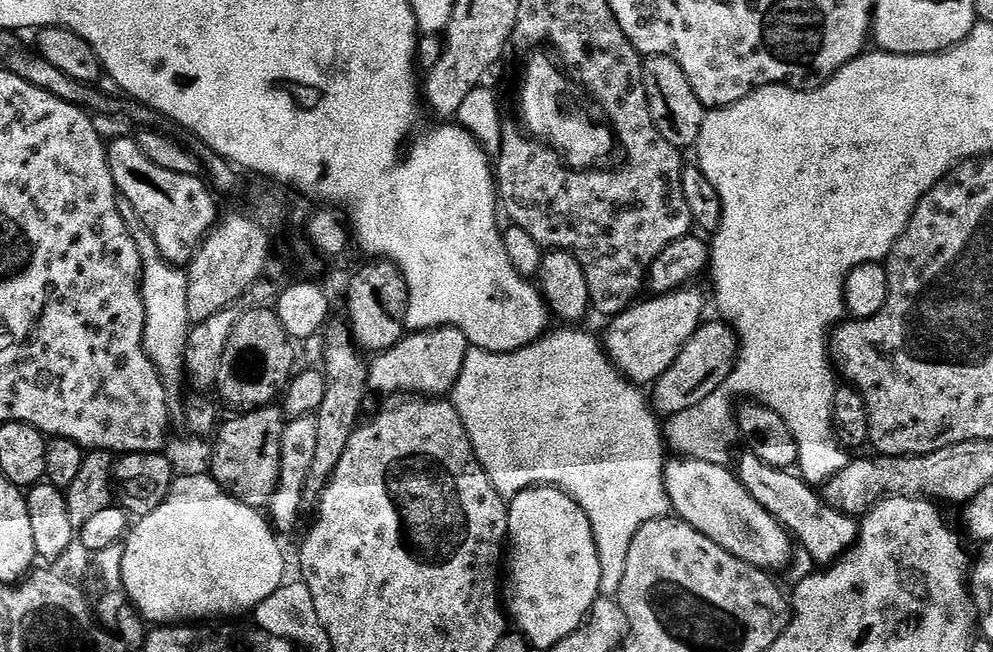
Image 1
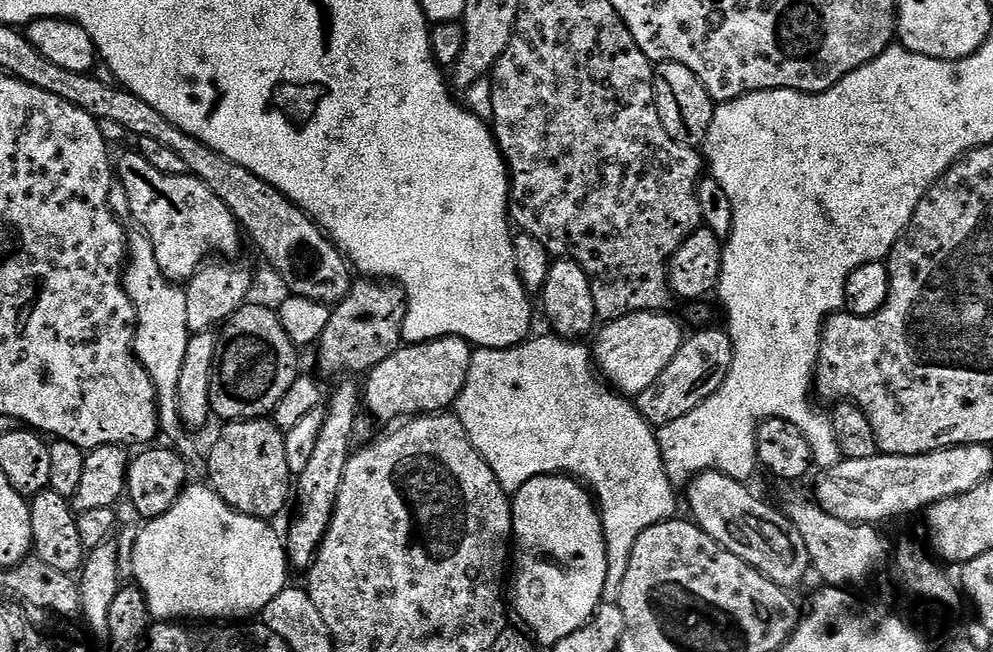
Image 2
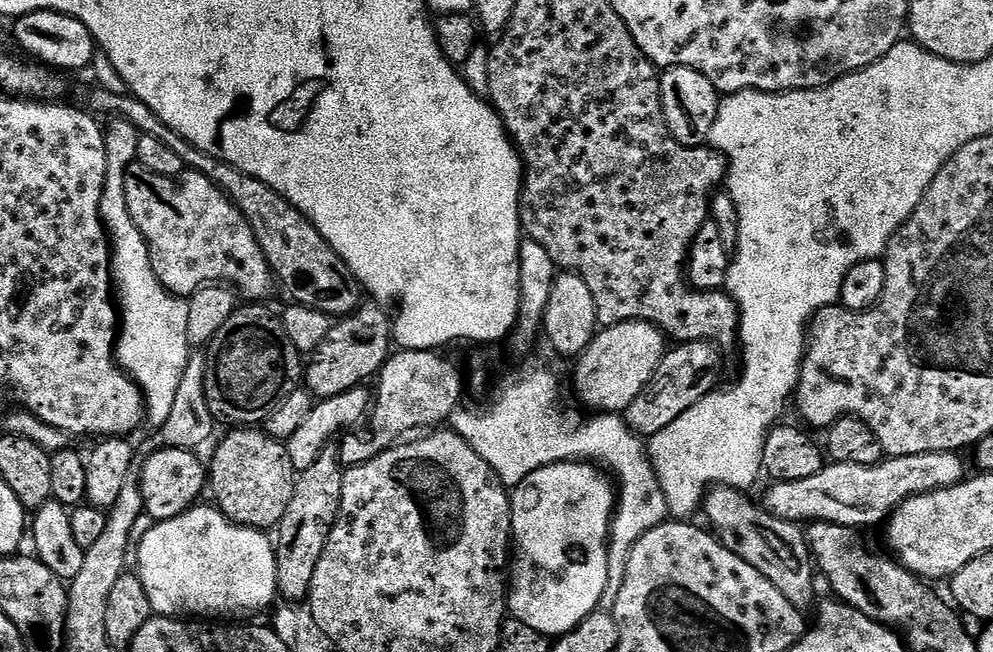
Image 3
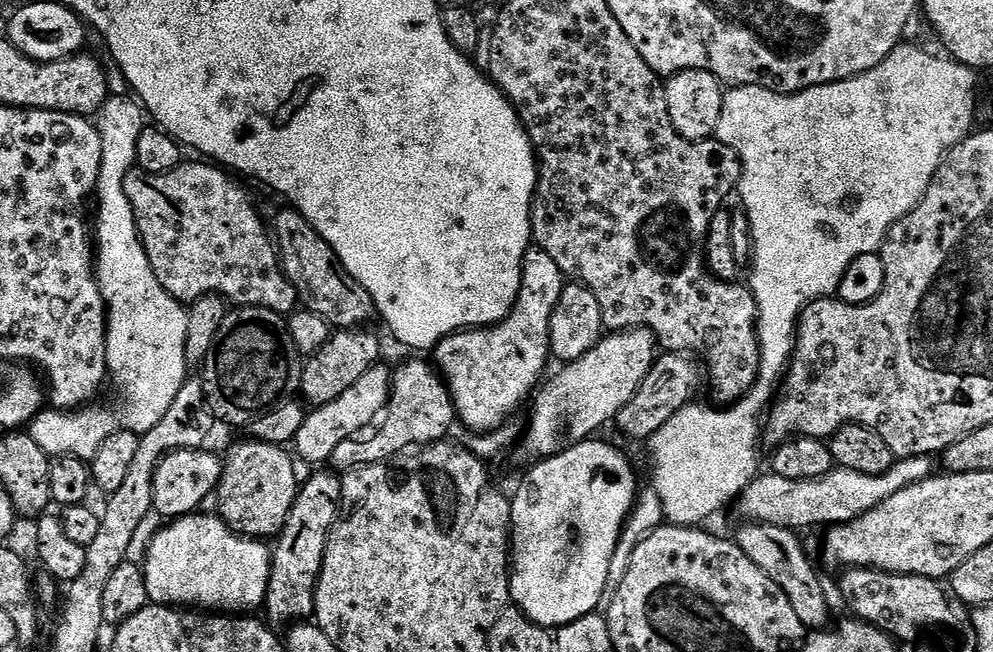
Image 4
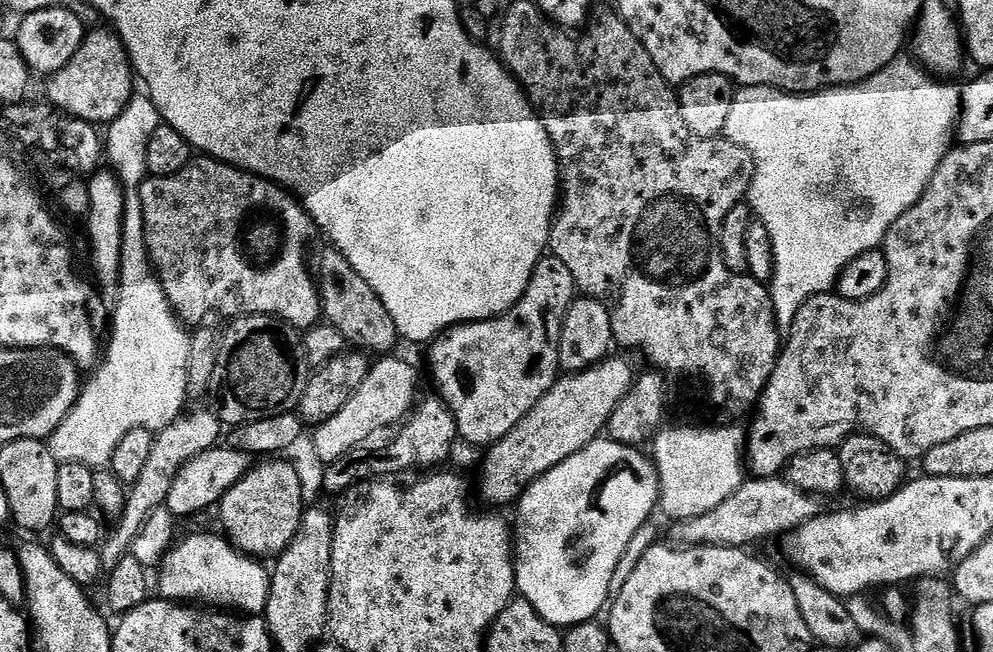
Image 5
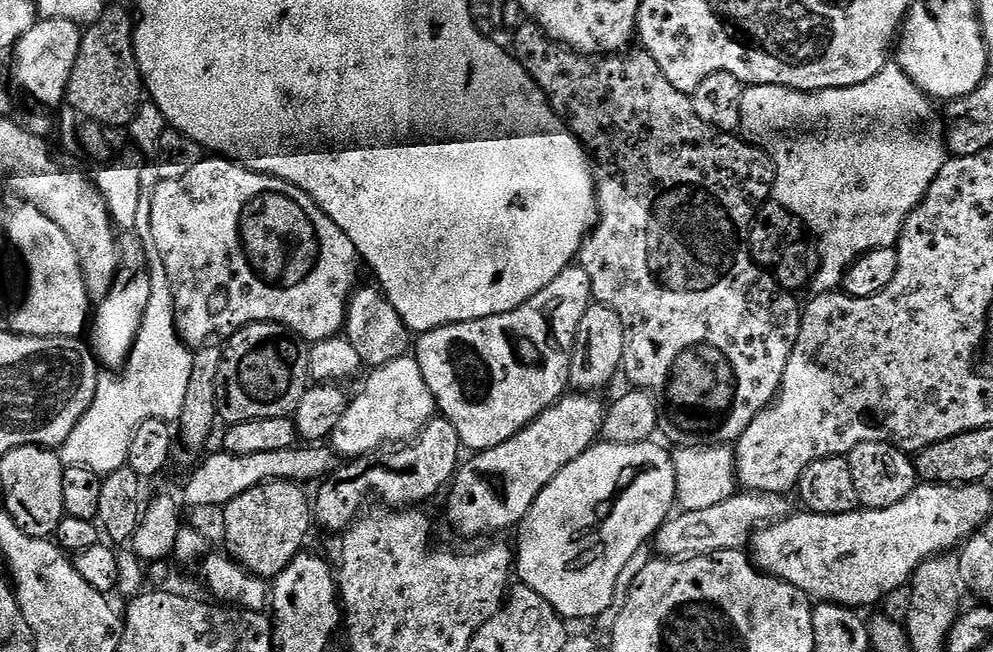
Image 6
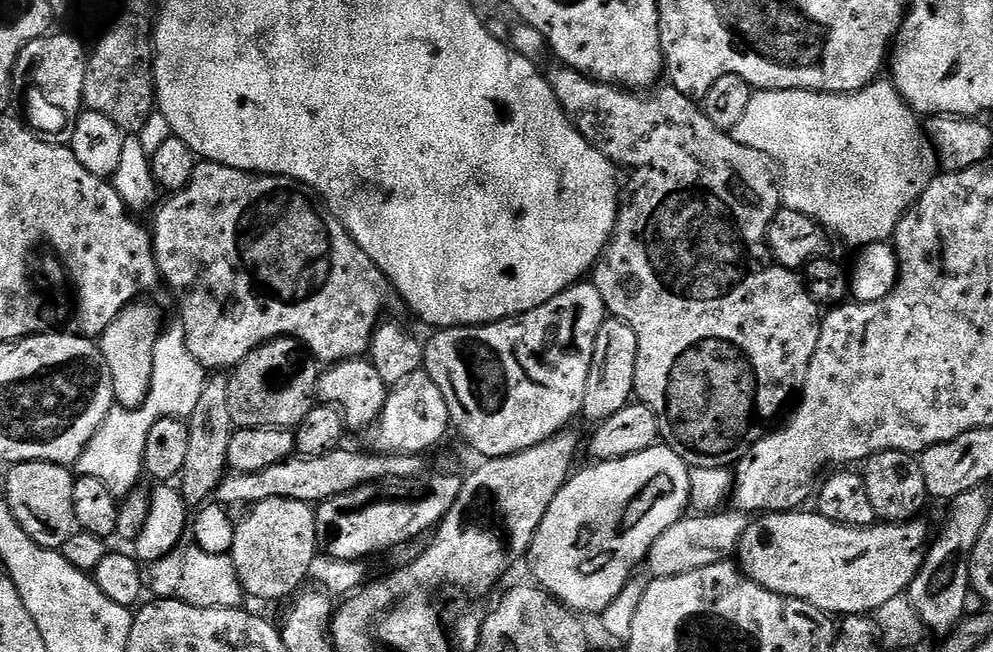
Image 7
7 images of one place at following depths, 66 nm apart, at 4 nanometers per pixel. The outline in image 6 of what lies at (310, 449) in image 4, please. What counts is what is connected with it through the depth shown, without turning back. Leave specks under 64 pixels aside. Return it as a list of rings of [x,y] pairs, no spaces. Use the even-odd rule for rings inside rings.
[[[415,355],[399,356],[394,362],[371,369],[364,389],[351,397],[346,414],[337,422],[330,437],[330,447],[337,457],[360,458],[363,452],[388,444],[391,440],[415,441],[420,431],[437,415],[434,394],[422,378]]]

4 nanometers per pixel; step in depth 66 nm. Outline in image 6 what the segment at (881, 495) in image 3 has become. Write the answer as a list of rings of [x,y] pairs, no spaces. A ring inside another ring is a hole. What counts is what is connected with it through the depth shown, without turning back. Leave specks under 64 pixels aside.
[[[740,490],[726,498],[726,502],[718,502],[718,506],[693,512],[681,511],[665,520],[663,526],[656,531],[654,545],[660,551],[657,553],[664,558],[712,556],[722,550],[743,549],[757,528],[789,515],[790,508],[786,501],[784,496],[778,494]]]

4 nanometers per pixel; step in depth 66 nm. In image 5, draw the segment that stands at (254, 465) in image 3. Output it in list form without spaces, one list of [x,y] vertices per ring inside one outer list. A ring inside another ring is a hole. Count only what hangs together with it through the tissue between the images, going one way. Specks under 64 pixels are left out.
[[[272,458],[249,468],[222,497],[218,511],[223,535],[233,548],[253,558],[275,558],[286,550],[298,532],[305,507],[304,484],[295,466],[287,464],[284,458]]]

